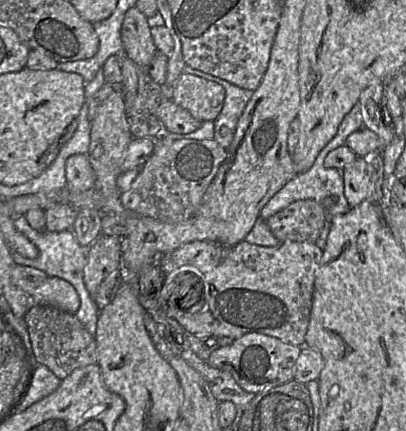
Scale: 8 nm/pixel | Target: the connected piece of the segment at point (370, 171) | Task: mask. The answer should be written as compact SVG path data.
M358 156L342 170L342 175L344 195L351 207L356 207L365 200L380 204L383 183L387 177L375 165Z

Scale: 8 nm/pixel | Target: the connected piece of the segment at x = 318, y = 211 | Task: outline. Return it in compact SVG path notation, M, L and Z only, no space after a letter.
M334 196L325 198L321 203L315 200L296 201L272 215L266 223L279 242L309 241L315 243L327 221L326 209L334 206L335 202Z

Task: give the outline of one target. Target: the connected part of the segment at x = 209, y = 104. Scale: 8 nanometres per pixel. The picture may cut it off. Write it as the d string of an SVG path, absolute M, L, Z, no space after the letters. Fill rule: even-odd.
M183 73L176 80L170 99L201 122L213 121L224 106L225 90L217 83Z

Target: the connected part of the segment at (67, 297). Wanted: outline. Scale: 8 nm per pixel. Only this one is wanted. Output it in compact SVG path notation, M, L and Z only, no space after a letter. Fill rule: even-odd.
M49 276L33 293L34 304L55 306L68 313L76 314L80 307L80 297L68 281Z

